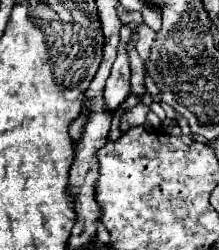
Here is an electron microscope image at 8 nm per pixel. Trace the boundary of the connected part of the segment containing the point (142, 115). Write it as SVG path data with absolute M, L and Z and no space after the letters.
M136 104L134 108L128 108L121 117L120 130L127 131L133 126L142 126L146 122L146 114L150 112L150 108L146 104Z

